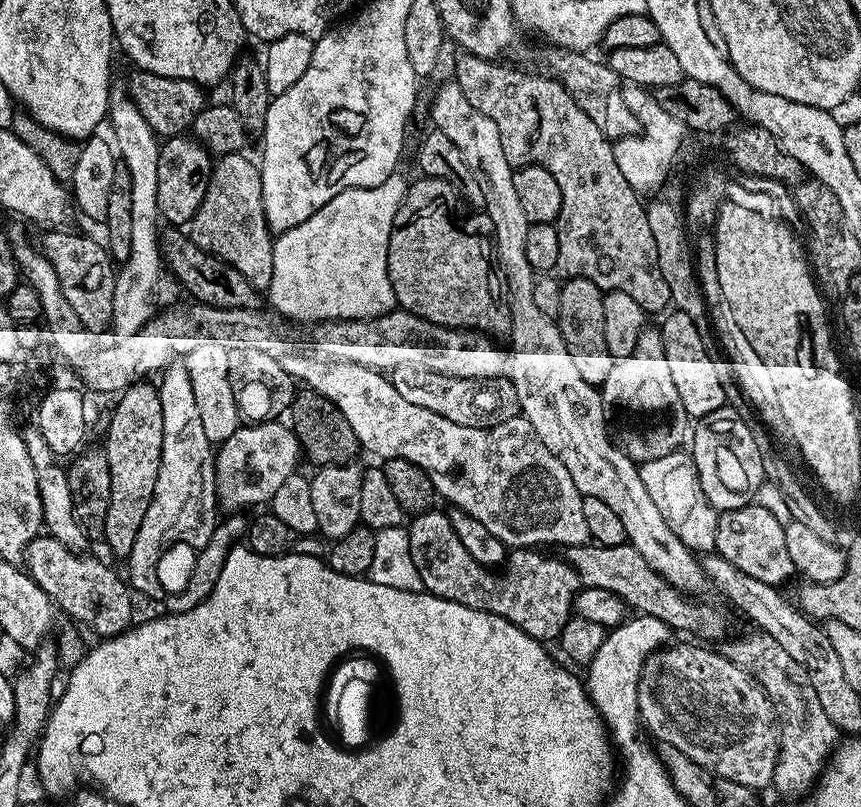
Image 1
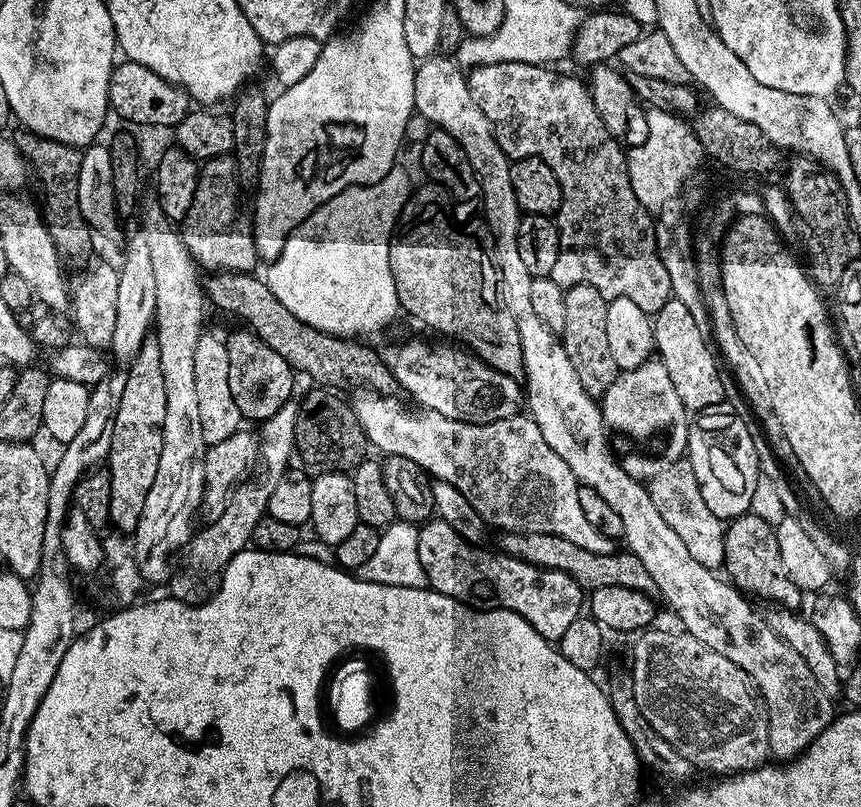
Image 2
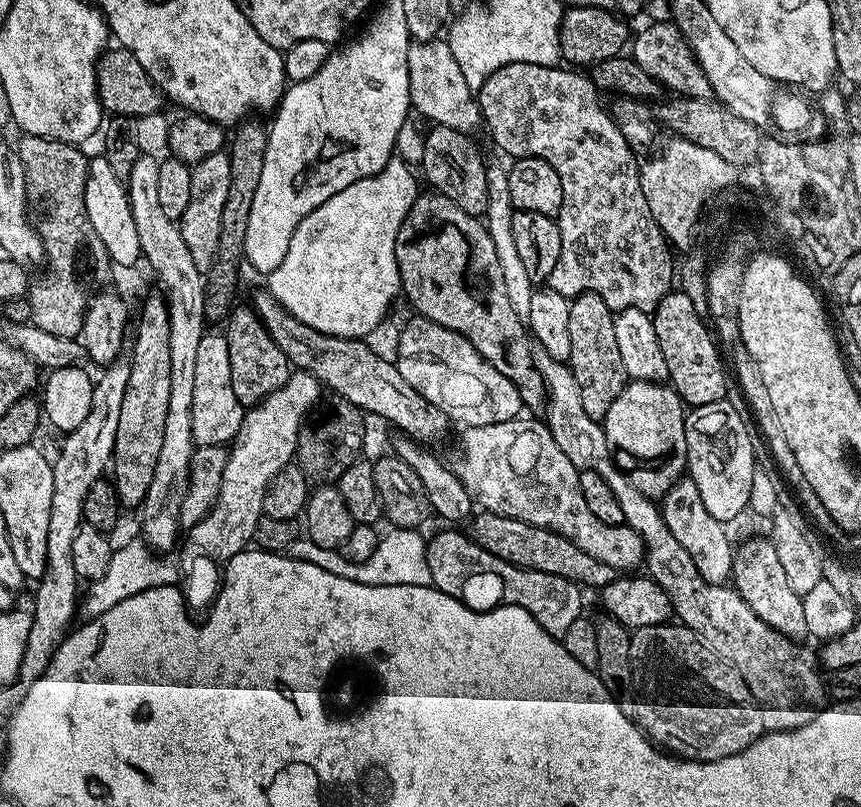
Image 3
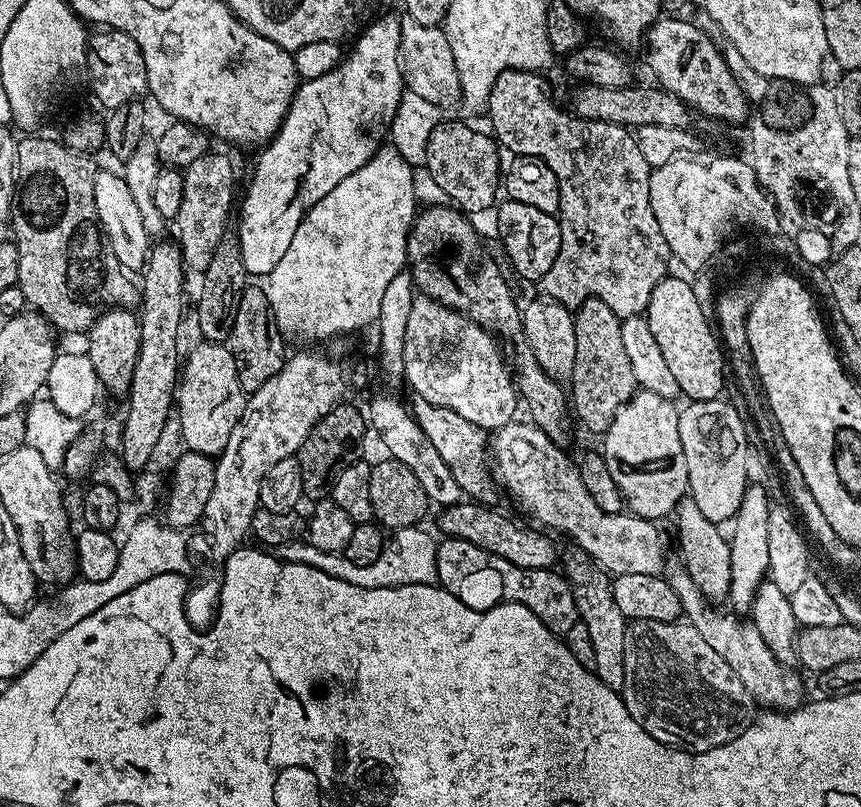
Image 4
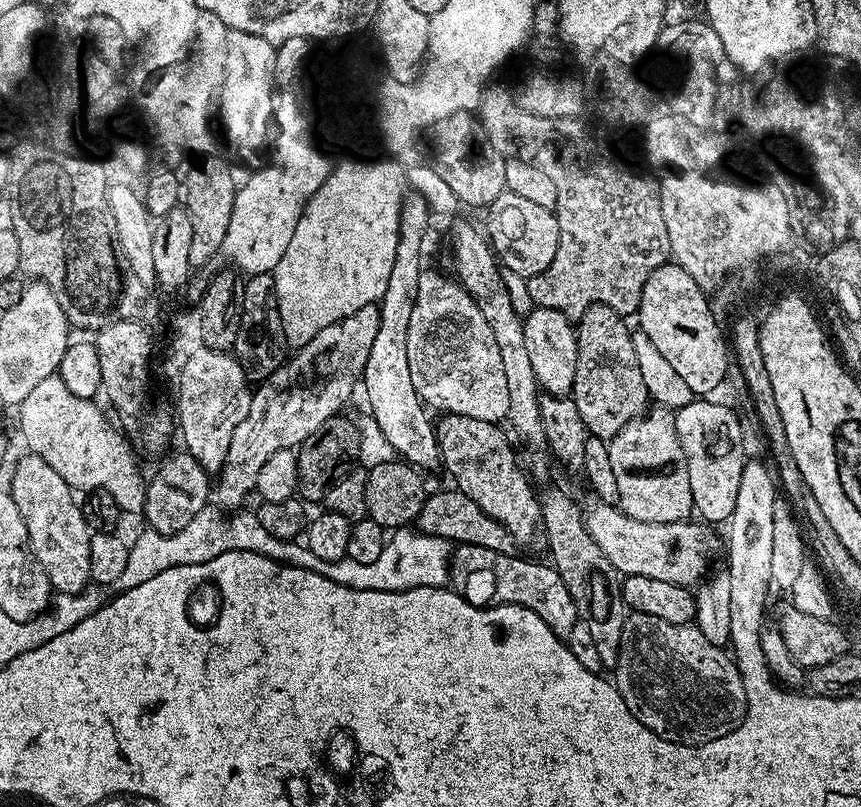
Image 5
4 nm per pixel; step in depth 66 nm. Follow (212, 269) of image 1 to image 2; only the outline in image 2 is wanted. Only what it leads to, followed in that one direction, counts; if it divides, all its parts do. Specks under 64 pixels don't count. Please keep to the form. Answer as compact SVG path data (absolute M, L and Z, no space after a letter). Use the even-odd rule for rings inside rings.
M216 270L204 280L204 294L209 305L212 304L216 308L221 308L224 312L234 312L238 316L249 320L251 331L260 337L262 342L266 342L266 346L270 346L270 350L274 350L274 354L282 354L282 358L297 373L305 372L308 376L313 376L316 382L324 386L336 386L332 384L348 384L351 380L361 380L361 385L371 386L375 391L381 394L388 394L393 391L394 379L393 369L383 364L382 361L376 360L376 356L368 348L356 344L355 339L341 338L339 336L329 336L326 332L319 332L314 326L310 326L306 322L302 322L294 314L290 314L290 310L286 310L286 306L282 306L282 302L278 302L278 298L274 298L274 290L270 290L267 279L251 276L248 270Z

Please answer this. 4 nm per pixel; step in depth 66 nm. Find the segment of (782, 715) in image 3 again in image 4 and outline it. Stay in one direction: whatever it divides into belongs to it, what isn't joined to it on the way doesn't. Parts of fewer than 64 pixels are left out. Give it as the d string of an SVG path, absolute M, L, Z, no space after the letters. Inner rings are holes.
M682 566L671 568L667 569L666 579L678 594L680 607L687 623L694 625L698 634L706 638L706 643L713 650L718 650L718 654L722 654L726 662L730 662L730 670L734 670L734 674L742 678L742 686L746 686L746 690L757 705L768 710L791 712L793 708L798 708L805 703L804 680L799 676L801 673L782 666L782 662L772 653L772 648L764 641L755 624L751 622L743 624L740 621L743 619L736 614L723 616L722 613L715 612L712 609L715 607L710 606L708 599L700 593L700 588L694 586L687 570Z

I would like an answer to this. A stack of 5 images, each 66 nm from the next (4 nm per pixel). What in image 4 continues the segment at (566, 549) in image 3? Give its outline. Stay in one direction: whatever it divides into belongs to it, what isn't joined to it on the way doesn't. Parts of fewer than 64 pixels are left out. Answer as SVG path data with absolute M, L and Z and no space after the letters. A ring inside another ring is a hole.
M479 502L449 504L441 511L444 513L440 516L440 528L444 531L445 537L470 542L498 558L506 558L506 562L519 568L555 569L558 564L558 548L556 552L555 542L548 537L551 535L536 526L527 528L522 521L515 520L514 517L507 516L506 513L499 512L498 509L499 507Z

